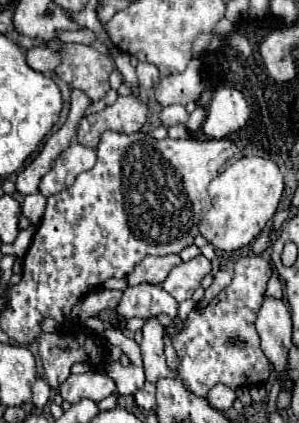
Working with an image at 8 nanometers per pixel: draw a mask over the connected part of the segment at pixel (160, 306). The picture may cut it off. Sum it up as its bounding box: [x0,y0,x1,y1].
[115,283,179,321]

